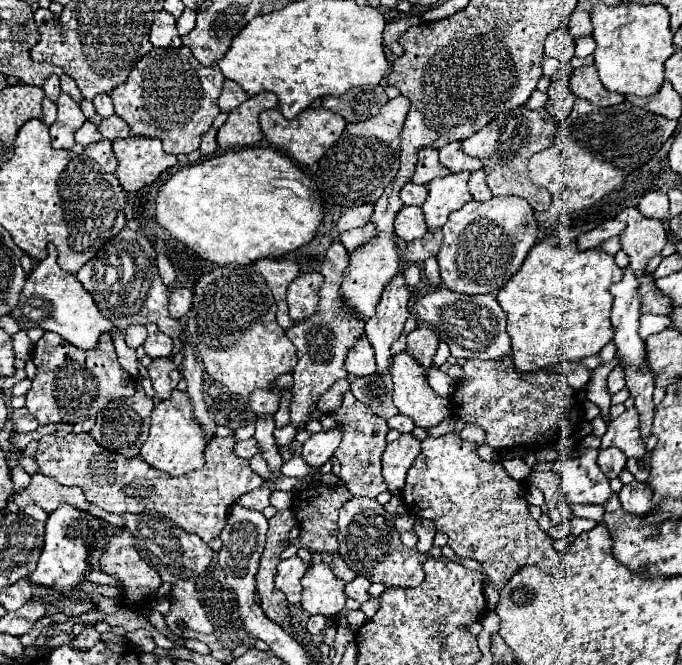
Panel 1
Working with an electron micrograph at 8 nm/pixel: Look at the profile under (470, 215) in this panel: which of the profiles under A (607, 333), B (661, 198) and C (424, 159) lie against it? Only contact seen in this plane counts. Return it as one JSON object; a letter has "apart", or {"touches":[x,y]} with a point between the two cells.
{"A":{"touches":[516,272]},"B":"apart","C":"apart"}

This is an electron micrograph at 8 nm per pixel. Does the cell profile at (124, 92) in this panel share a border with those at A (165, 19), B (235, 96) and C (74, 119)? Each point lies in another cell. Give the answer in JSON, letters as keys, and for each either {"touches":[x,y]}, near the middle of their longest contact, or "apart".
{"A":{"touches":[167,47]},"B":{"touches":[219,95]},"C":"apart"}

